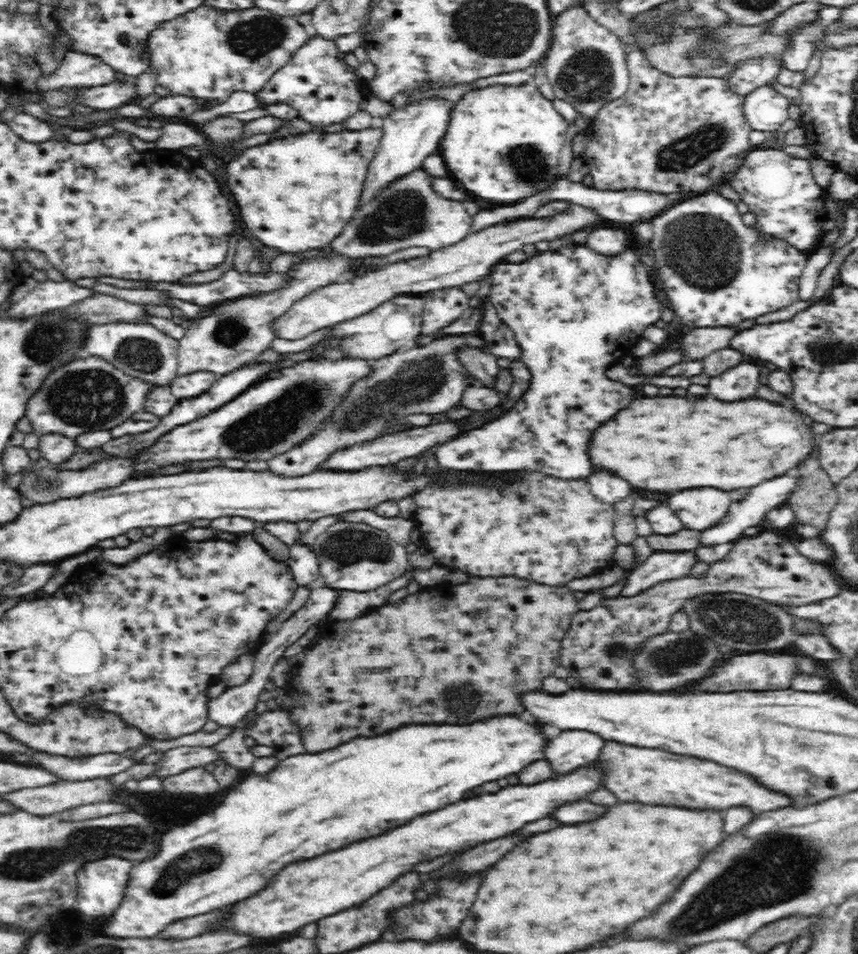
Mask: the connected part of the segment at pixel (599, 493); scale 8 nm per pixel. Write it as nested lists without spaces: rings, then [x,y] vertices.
[[[596,470],[592,476],[588,476],[588,482],[592,494],[611,505],[628,496],[628,492],[632,490],[630,482],[618,478],[618,474],[614,474],[612,470]]]

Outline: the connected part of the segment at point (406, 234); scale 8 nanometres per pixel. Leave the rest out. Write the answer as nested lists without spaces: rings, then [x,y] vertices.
[[[422,169],[390,185],[376,201],[359,206],[358,210],[360,216],[350,220],[344,232],[330,242],[330,248],[344,256],[384,257],[408,247],[436,251],[459,244],[473,234],[473,218],[466,213],[464,205],[438,196]]]

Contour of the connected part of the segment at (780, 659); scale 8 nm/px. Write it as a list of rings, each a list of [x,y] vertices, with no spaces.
[[[748,653],[746,656],[736,655],[730,657],[730,660],[724,666],[714,670],[712,676],[705,678],[704,682],[694,686],[692,690],[786,690],[786,688],[790,689],[792,674],[794,674],[792,656]]]

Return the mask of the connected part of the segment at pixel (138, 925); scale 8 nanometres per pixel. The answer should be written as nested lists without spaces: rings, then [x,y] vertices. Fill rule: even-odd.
[[[490,716],[466,726],[406,723],[386,734],[358,735],[330,750],[287,756],[268,773],[251,772],[236,790],[226,793],[224,802],[210,814],[164,834],[158,856],[134,866],[126,898],[104,926],[104,932],[118,938],[154,936],[174,920],[208,914],[214,908],[234,904],[262,890],[262,886],[266,886],[266,882],[286,864],[386,834],[388,830],[408,824],[416,816],[458,802],[460,796],[464,798],[468,790],[482,782],[522,772],[528,764],[546,758],[546,746],[548,736],[540,726],[518,716]]]

